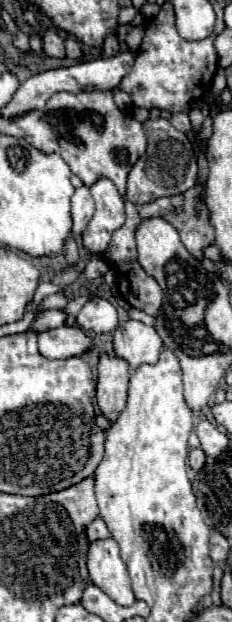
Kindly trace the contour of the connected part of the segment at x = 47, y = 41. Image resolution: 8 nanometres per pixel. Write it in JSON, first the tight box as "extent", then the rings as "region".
{"extent":[41,29,65,59],"region":[[[47,29],[41,33],[41,41],[43,41],[43,51],[53,57],[53,59],[63,59],[65,57],[65,45],[63,45],[63,39],[53,31],[53,29]]]}

